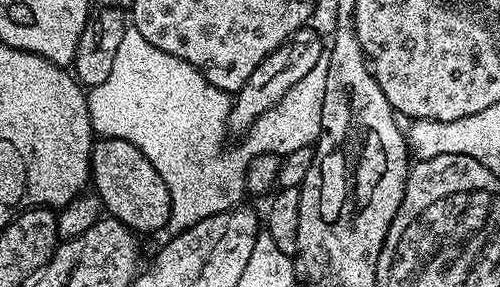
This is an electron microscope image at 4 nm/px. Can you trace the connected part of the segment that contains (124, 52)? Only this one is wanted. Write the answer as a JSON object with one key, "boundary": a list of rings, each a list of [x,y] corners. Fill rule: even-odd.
{"boundary":[[[126,29],[123,33],[123,41],[119,45],[119,50],[115,52],[115,62],[111,65],[111,74],[107,76],[107,81],[103,81],[103,85],[95,85],[87,95],[93,133],[94,136],[102,139],[122,139],[123,141],[131,141],[131,145],[135,145],[135,149],[139,149],[143,153],[143,157],[147,157],[147,161],[151,161],[151,165],[155,165],[155,173],[159,173],[159,177],[163,177],[163,181],[167,185],[171,197],[175,200],[175,210],[169,214],[168,230],[176,233],[183,229],[187,229],[191,225],[195,225],[199,221],[203,221],[203,217],[215,217],[215,213],[230,211],[231,208],[238,206],[238,204],[244,200],[241,198],[247,195],[245,174],[249,171],[249,162],[255,157],[259,157],[260,155],[280,155],[284,157],[293,153],[295,149],[313,147],[314,144],[316,144],[317,140],[321,137],[323,89],[327,89],[328,60],[328,54],[323,53],[319,57],[319,61],[315,61],[315,69],[311,69],[307,72],[307,77],[303,77],[303,81],[299,81],[299,85],[291,85],[291,89],[287,89],[287,97],[283,97],[283,101],[279,101],[274,107],[267,109],[267,113],[263,113],[258,117],[253,128],[246,131],[243,138],[240,140],[240,143],[242,142],[241,147],[229,147],[224,151],[221,146],[225,143],[225,135],[227,136],[227,128],[229,125],[229,109],[231,106],[230,92],[219,89],[215,85],[211,85],[207,81],[207,77],[203,77],[203,73],[199,73],[187,61],[183,61],[179,57],[171,57],[171,53],[163,53],[163,49],[151,45],[147,41],[147,37],[143,37],[143,33],[139,33],[132,29]]]}

